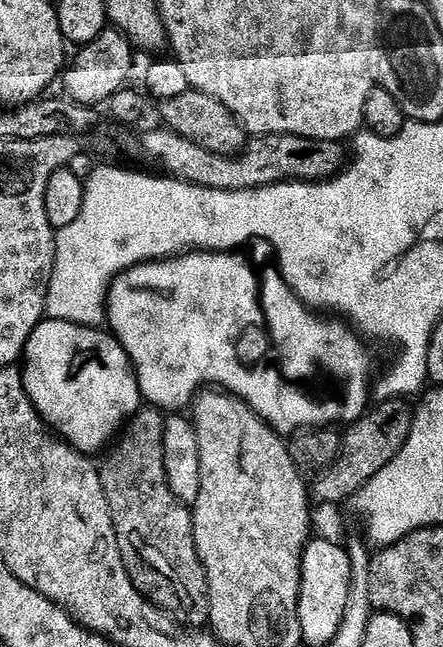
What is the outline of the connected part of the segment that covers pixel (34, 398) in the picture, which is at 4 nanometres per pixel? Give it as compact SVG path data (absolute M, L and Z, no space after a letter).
M61 320L42 322L32 331L28 345L24 348L22 375L26 394L40 413L41 420L49 429L57 428L69 440L65 441L81 454L93 454L92 452L98 451L142 408L140 384L136 380L132 360L115 336L104 330L83 328Z

